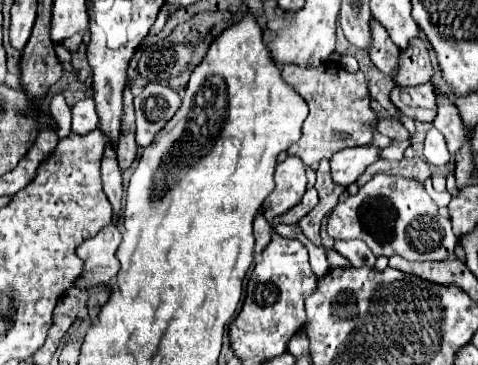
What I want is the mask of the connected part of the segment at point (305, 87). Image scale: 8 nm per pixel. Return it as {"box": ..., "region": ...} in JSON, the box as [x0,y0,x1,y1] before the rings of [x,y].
{"box":[281,62,377,166],"region":[[[325,62],[317,68],[299,68],[295,64],[283,64],[281,76],[289,82],[297,94],[307,102],[309,116],[303,122],[301,140],[289,146],[289,156],[299,156],[303,164],[311,166],[323,158],[331,158],[335,152],[349,146],[365,146],[373,142],[371,124],[377,124],[377,114],[371,110],[367,80],[363,72],[349,74],[333,62]]]}

